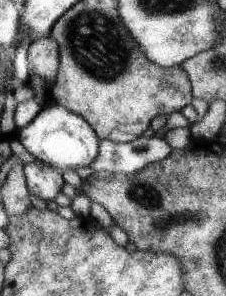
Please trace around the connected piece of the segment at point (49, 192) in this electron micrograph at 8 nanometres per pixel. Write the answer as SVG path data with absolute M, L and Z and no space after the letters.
M36 161L24 166L24 174L29 191L39 199L45 202L55 201L61 194L64 180L55 169Z

